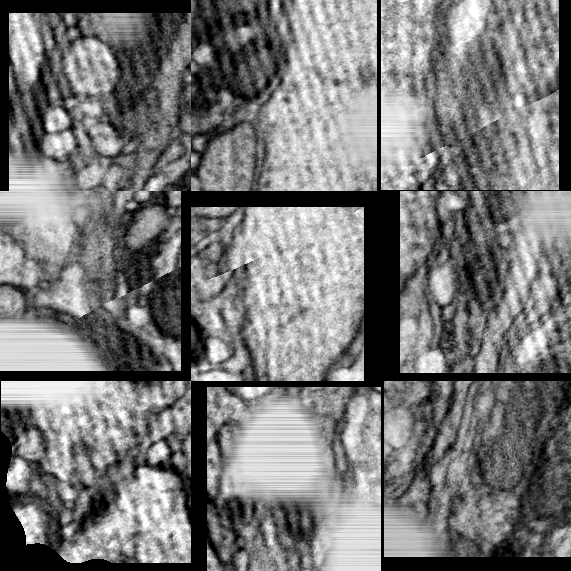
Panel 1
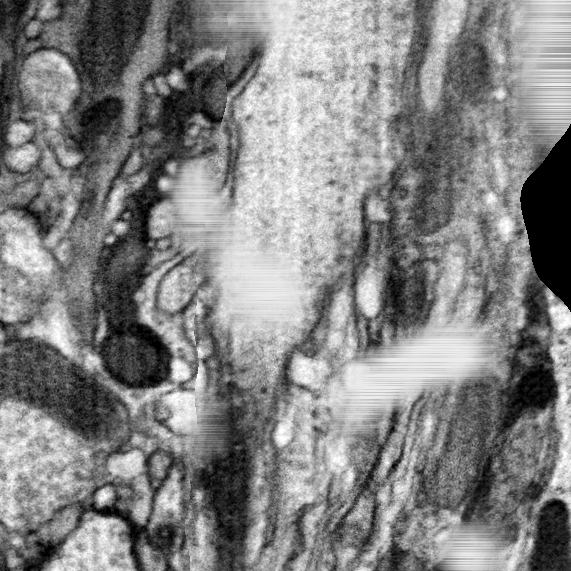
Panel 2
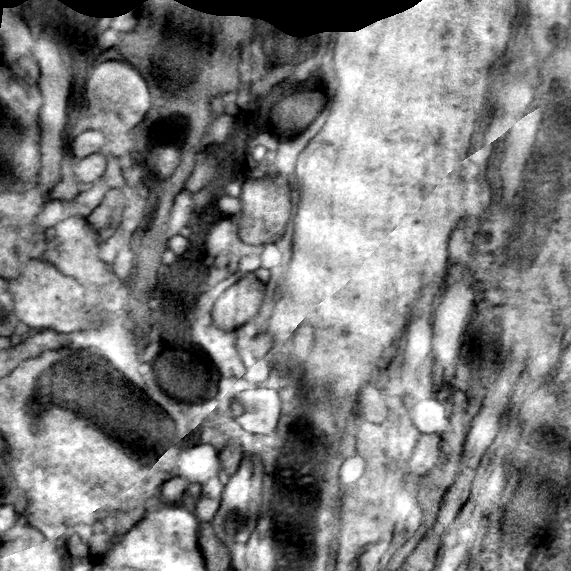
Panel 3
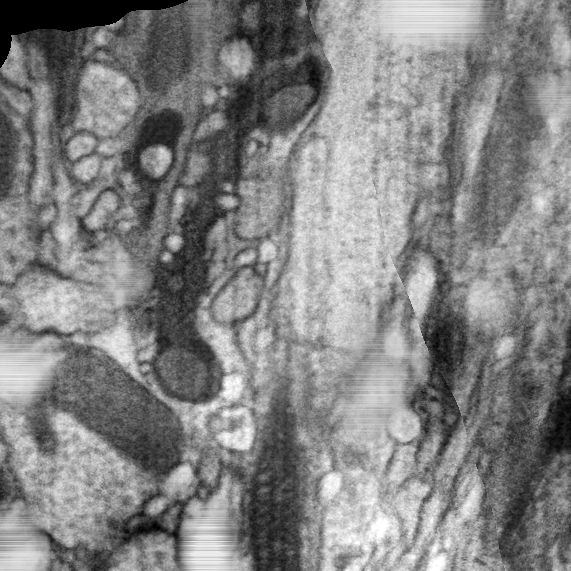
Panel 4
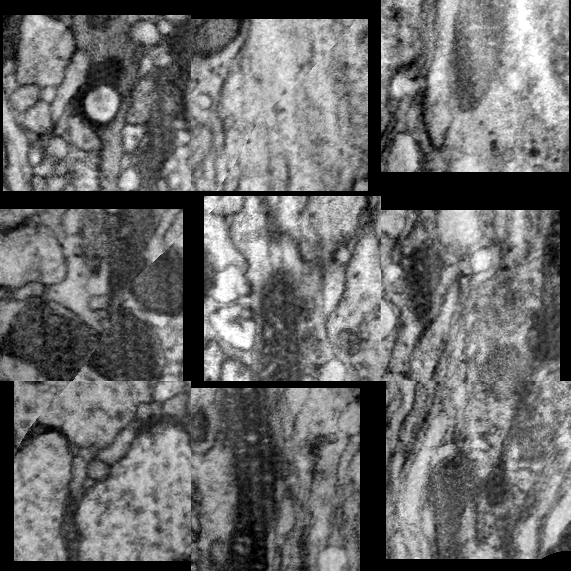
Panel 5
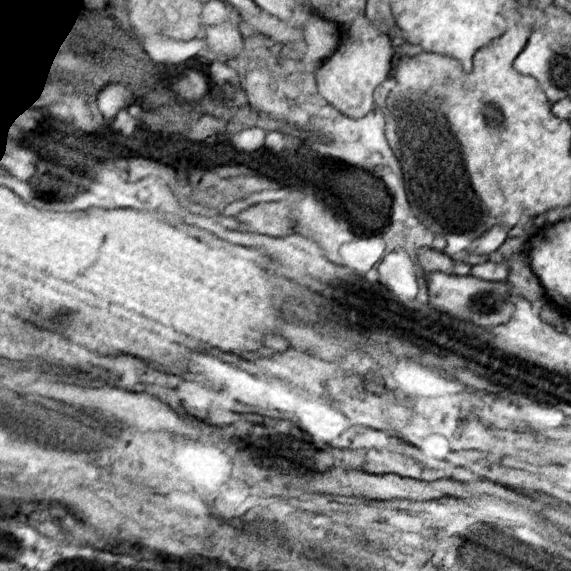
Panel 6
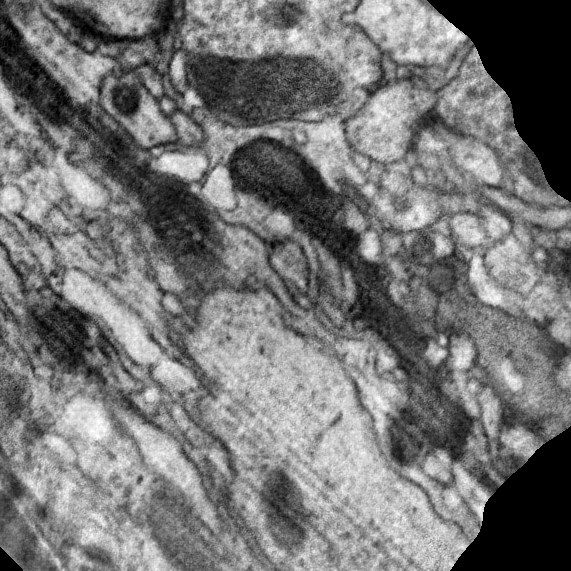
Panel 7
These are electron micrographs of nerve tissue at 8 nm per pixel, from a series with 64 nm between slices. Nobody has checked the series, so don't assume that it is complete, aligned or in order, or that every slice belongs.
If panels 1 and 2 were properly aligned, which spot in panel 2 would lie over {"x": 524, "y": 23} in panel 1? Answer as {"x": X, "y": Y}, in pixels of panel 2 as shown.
{"x": 506, "y": 15}

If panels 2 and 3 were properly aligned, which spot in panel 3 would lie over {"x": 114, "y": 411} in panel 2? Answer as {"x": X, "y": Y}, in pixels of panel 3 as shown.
{"x": 161, "y": 426}

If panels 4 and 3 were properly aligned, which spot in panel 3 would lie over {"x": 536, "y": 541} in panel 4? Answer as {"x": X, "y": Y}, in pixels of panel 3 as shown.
{"x": 562, "y": 563}

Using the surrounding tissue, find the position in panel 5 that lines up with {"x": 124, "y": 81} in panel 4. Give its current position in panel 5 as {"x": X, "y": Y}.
{"x": 64, "y": 26}

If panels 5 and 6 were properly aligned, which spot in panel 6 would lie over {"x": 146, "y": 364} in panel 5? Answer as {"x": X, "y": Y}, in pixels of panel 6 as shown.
{"x": 446, "y": 217}

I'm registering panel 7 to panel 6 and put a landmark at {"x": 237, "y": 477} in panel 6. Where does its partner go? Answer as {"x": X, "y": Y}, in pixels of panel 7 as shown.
{"x": 64, "y": 393}

